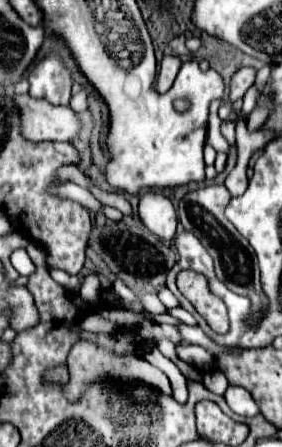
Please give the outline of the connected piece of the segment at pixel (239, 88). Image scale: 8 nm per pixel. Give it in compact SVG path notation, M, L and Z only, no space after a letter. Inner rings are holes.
M253 67L240 68L231 78L229 98L231 102L244 96L248 86L253 86L257 71Z

